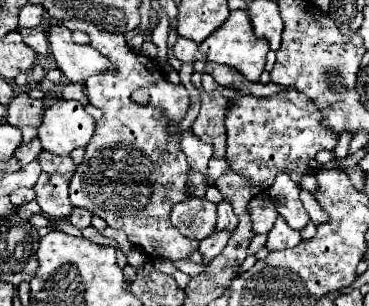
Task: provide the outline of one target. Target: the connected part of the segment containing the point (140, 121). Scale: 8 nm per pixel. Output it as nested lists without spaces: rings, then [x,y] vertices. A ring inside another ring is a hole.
[[[66,20],[64,26],[86,32],[90,44],[118,66],[114,76],[92,76],[84,84],[90,104],[98,106],[104,114],[96,122],[96,134],[86,146],[84,160],[72,176],[72,206],[86,208],[104,218],[108,226],[124,230],[130,244],[144,248],[150,258],[168,258],[172,262],[188,260],[190,254],[198,250],[200,240],[182,236],[170,224],[170,210],[174,204],[188,198],[186,180],[190,166],[178,142],[166,134],[166,124],[184,118],[190,106],[188,90],[182,84],[168,82],[156,60],[132,52],[122,34],[102,32],[84,20]],[[140,88],[150,92],[148,104],[132,100],[132,92]],[[122,166],[132,174],[122,172]]]

